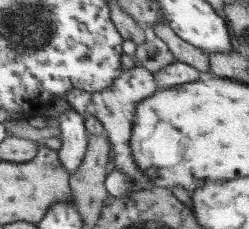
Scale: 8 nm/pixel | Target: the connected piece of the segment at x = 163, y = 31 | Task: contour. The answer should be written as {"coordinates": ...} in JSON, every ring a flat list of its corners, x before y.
{"coordinates":[[158,22,151,27,149,32,154,33,166,44,175,61,192,66,198,71,208,72,208,56,190,43,180,39,165,22]]}

